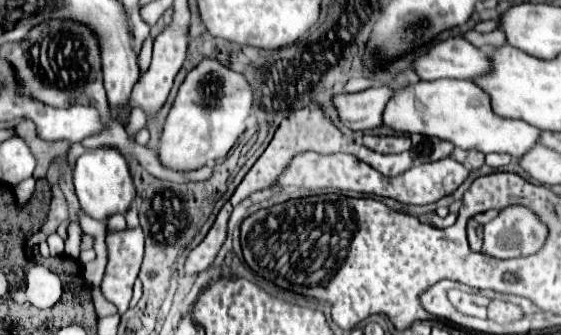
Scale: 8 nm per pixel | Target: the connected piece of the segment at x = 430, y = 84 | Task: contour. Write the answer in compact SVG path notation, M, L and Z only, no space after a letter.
M441 79L441 81L419 81L403 91L397 91L383 113L383 123L401 133L421 133L451 141L461 149L475 149L481 153L509 153L521 159L541 139L541 129L519 121L499 117L491 107L487 91L477 87L473 81Z

